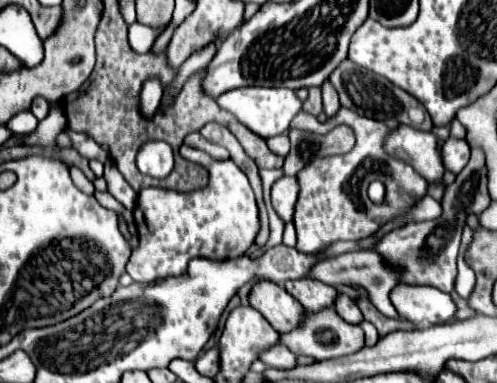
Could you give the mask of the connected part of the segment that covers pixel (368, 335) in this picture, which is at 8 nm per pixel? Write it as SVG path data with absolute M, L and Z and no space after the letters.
M363 320L360 324L365 335L365 344L367 346L373 346L379 340L380 336L377 329L370 322Z

